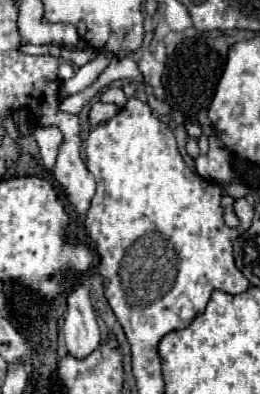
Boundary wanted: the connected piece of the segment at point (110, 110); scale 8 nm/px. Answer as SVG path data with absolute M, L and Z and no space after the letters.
M95 103L91 107L91 113L89 113L89 121L91 125L99 125L99 123L105 123L109 119L113 119L117 115L119 107L117 105L109 105L109 103Z

